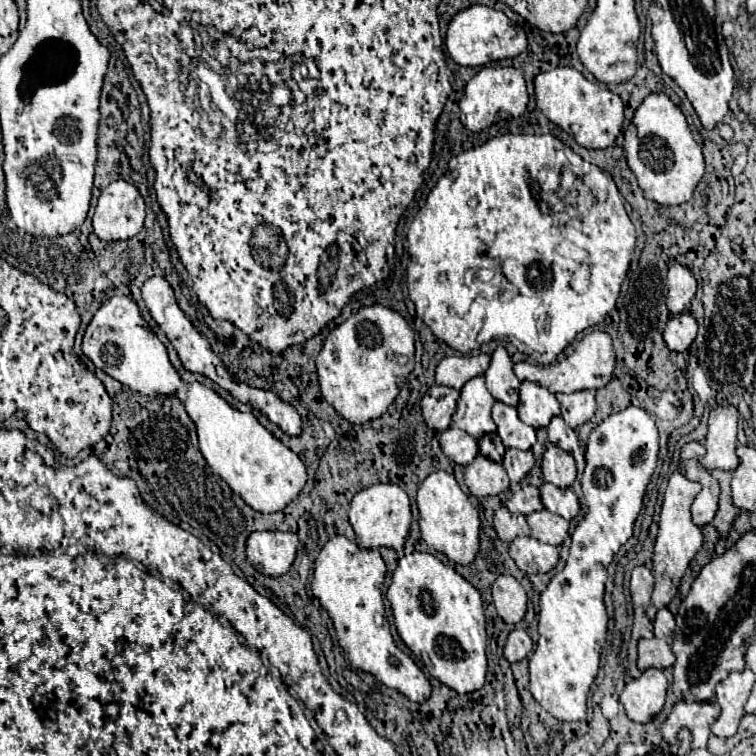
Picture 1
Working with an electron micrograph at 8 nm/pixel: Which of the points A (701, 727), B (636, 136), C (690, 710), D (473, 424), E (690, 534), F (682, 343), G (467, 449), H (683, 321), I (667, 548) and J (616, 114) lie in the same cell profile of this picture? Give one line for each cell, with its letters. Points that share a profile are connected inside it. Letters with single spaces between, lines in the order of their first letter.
A C
B
D
E I
F H
G
J

